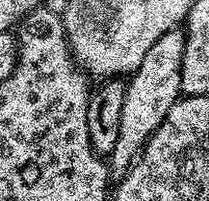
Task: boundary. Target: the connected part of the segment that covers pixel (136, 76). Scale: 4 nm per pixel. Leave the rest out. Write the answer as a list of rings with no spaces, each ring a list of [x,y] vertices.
[[[174,28],[163,32],[155,44],[143,56],[143,64],[128,75],[123,96],[123,113],[119,115],[119,140],[115,140],[115,148],[107,155],[112,173],[124,175],[125,171],[137,161],[147,140],[163,124],[163,116],[171,112],[171,104],[175,104],[181,93],[181,69],[183,68],[183,52],[185,51],[185,35]]]

